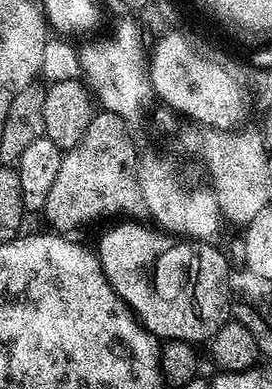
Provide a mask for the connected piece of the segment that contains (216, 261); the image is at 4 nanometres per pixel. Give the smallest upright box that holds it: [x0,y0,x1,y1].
[96,220,232,343]

